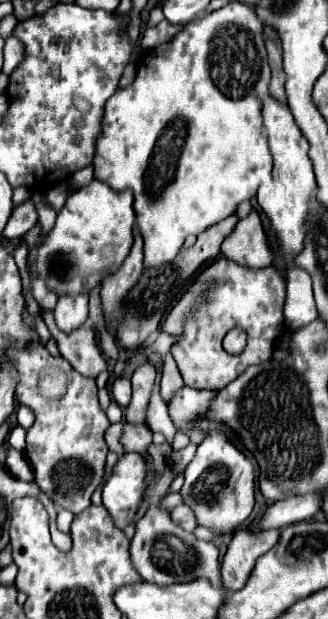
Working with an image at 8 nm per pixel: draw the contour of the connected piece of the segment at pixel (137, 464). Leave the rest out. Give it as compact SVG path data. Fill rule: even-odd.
M129 452L117 460L109 480L103 486L103 506L111 514L117 528L125 528L141 502L147 466L141 454Z

